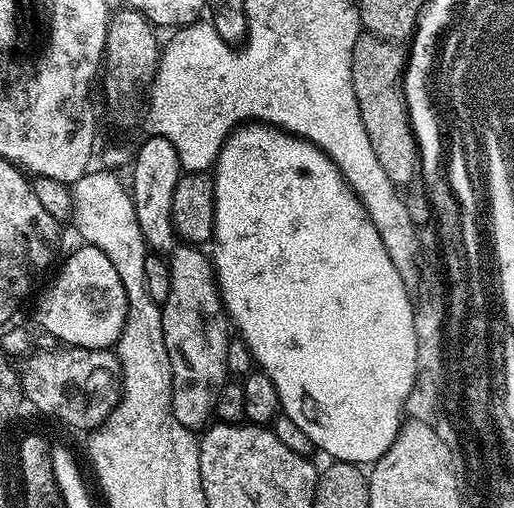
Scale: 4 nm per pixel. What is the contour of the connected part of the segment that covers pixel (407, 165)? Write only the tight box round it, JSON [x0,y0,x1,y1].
[353,34,419,186]

